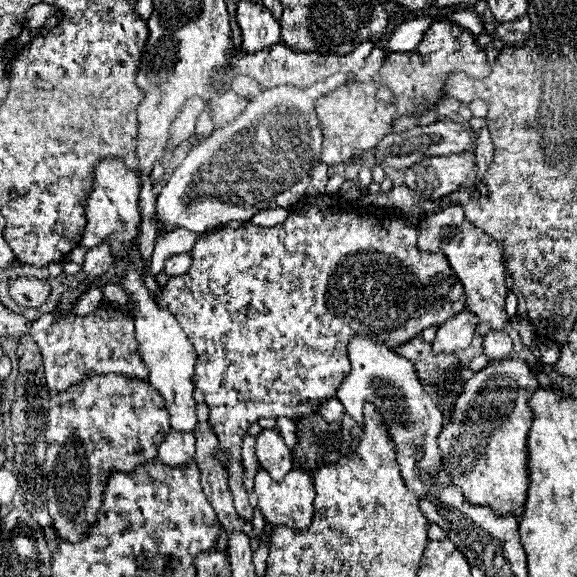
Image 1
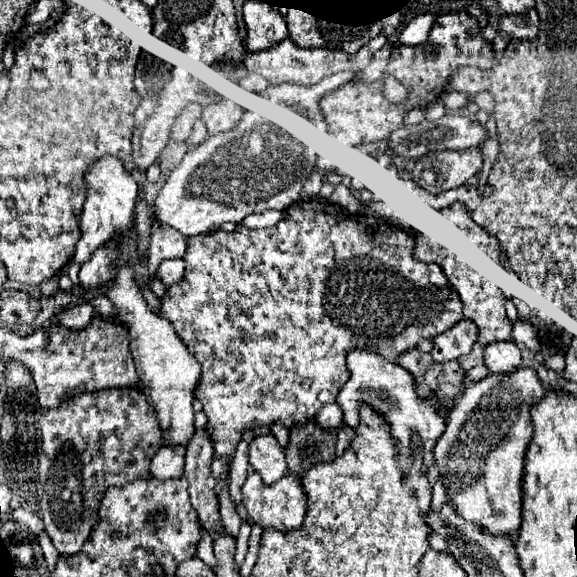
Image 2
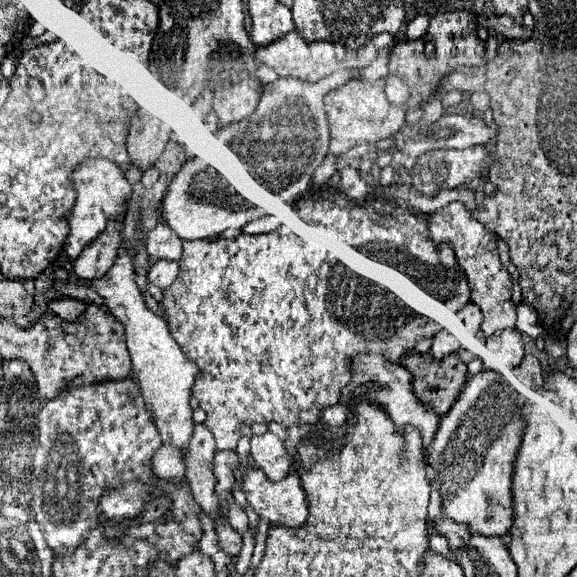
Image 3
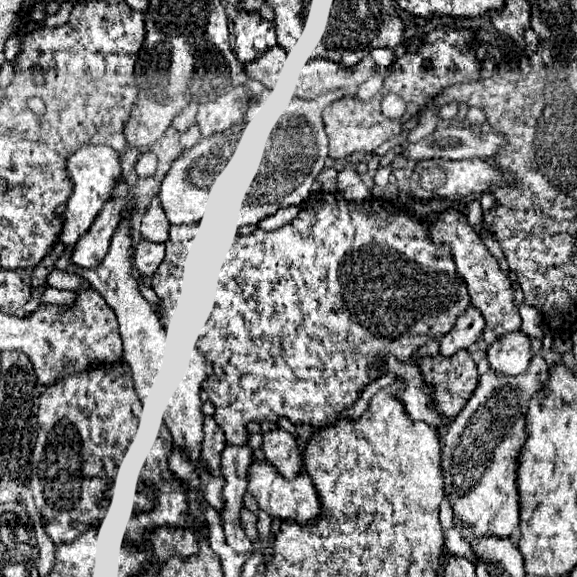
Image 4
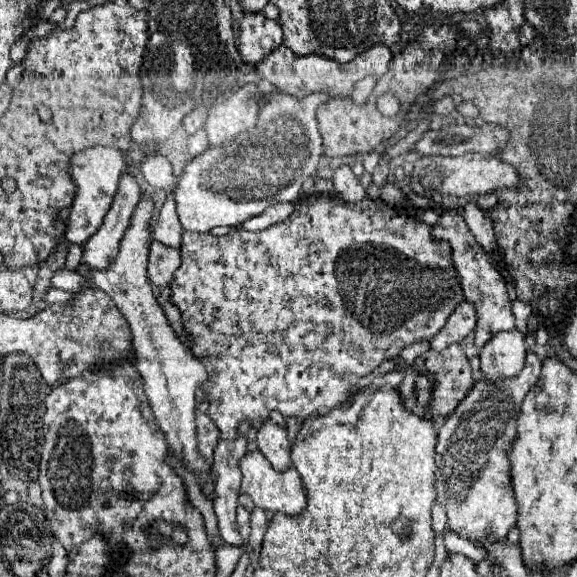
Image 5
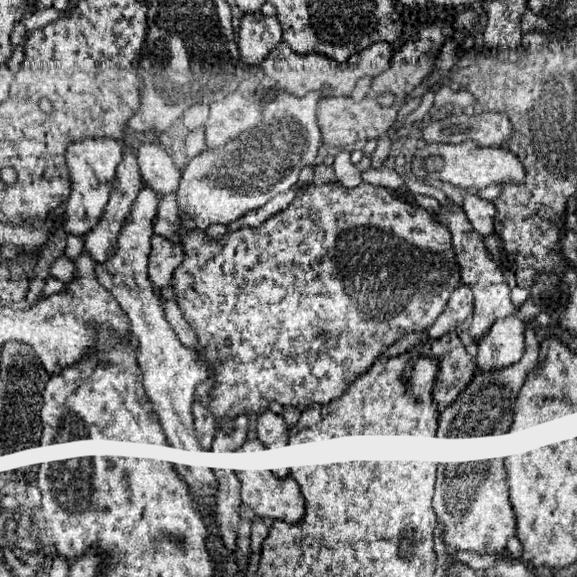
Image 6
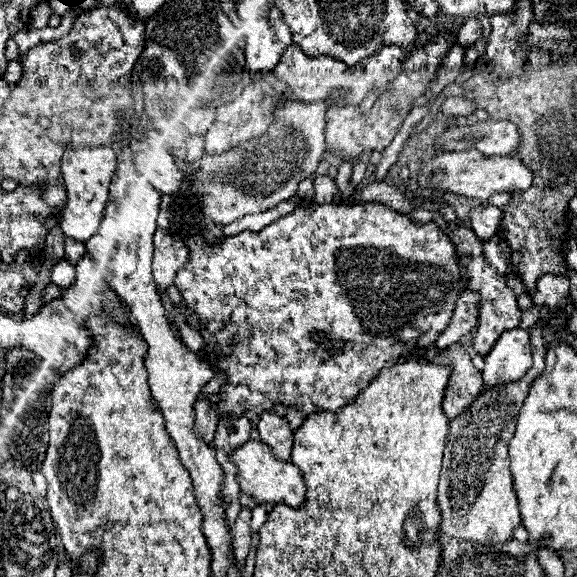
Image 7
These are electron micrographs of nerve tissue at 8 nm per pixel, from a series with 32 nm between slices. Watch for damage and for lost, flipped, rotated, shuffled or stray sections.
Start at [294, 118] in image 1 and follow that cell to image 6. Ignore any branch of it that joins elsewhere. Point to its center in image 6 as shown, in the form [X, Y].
[221, 187]

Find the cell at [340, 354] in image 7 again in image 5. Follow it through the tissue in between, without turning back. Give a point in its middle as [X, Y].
[287, 319]

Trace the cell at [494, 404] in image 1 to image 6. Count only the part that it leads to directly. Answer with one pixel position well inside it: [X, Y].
[471, 498]

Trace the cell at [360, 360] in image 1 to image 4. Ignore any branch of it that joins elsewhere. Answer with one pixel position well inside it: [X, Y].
[417, 404]

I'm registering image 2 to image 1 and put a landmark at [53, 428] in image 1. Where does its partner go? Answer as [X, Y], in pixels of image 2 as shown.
[46, 445]

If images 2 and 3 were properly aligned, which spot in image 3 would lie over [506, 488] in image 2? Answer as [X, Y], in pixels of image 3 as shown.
[500, 483]

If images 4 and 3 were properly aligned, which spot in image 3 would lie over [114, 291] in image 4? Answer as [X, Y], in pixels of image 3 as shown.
[121, 303]

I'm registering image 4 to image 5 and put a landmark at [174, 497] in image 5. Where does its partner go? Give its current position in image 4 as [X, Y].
[181, 504]

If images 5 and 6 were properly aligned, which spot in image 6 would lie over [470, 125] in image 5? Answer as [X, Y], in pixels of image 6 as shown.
[469, 114]

